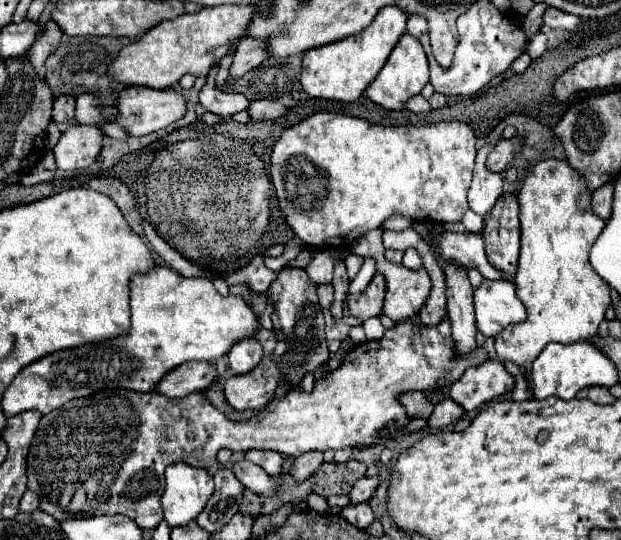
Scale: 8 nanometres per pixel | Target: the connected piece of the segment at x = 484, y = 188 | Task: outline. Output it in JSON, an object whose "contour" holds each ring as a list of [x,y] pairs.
{"contour":[[[498,140],[490,142],[488,146],[484,146],[478,152],[478,156],[476,156],[476,170],[474,170],[474,182],[472,182],[470,190],[468,190],[468,206],[470,206],[470,210],[474,210],[480,216],[486,216],[492,210],[492,206],[496,204],[498,196],[502,194],[502,186],[504,186],[502,174],[490,172],[484,166],[486,156],[494,148],[496,142]]]}

